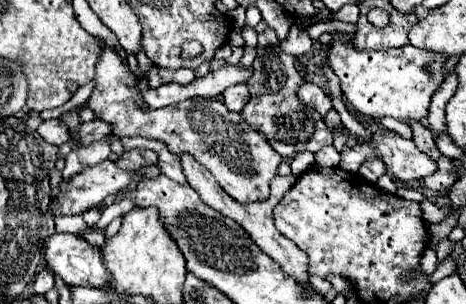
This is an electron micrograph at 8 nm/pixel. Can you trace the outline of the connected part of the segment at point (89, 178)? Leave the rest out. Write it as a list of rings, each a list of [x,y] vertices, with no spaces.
[[[102,160],[100,164],[88,168],[88,170],[80,172],[80,174],[74,174],[68,184],[60,186],[62,194],[58,196],[58,200],[52,202],[54,216],[60,216],[60,214],[82,214],[84,210],[88,210],[92,206],[98,206],[106,196],[124,190],[130,182],[134,182],[134,178],[148,180],[148,178],[158,178],[160,174],[162,172],[160,172],[158,164],[148,164],[148,166],[142,166],[140,170],[120,170],[112,160]]]

